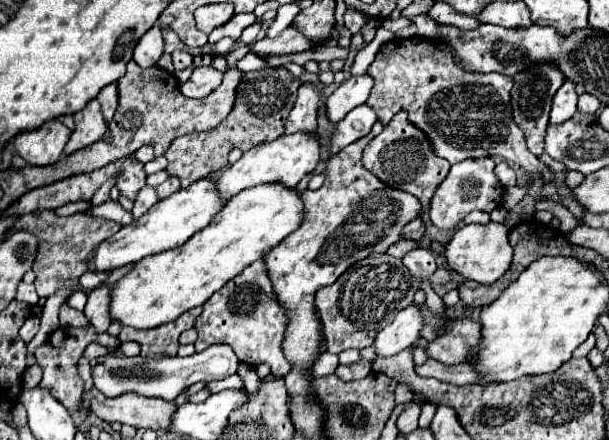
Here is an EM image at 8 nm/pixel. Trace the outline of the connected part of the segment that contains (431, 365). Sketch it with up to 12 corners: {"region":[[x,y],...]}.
{"region":[[434,359],[416,367],[422,377],[452,385],[478,381],[472,365],[444,365]]}

